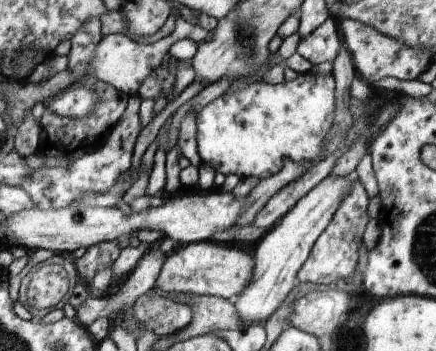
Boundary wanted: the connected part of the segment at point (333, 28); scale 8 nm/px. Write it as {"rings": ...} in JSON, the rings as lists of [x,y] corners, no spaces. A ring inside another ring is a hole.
{"rings":[[[328,16],[308,37],[296,42],[297,52],[312,66],[324,61],[332,63],[338,55],[341,42],[338,20]]]}

